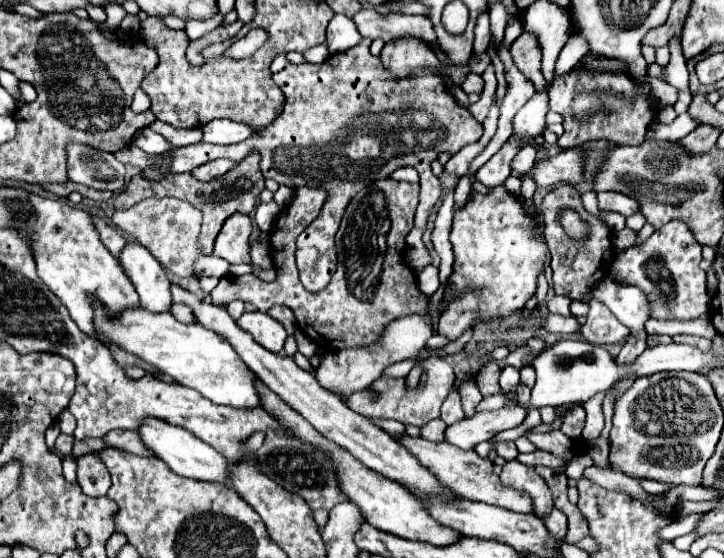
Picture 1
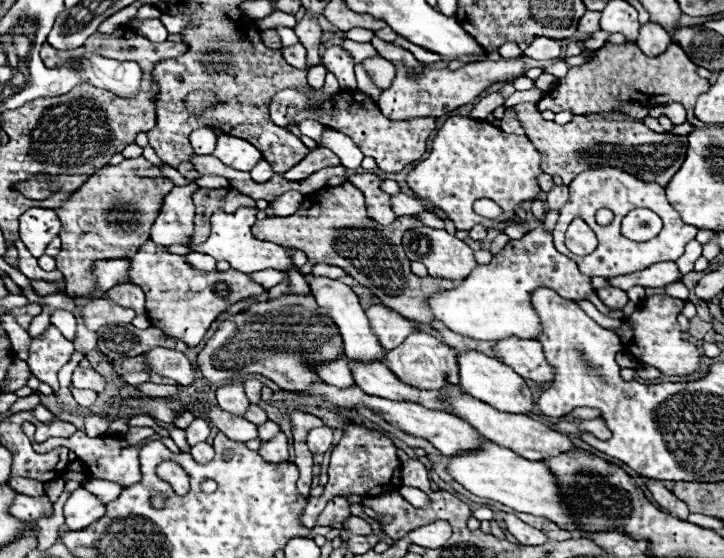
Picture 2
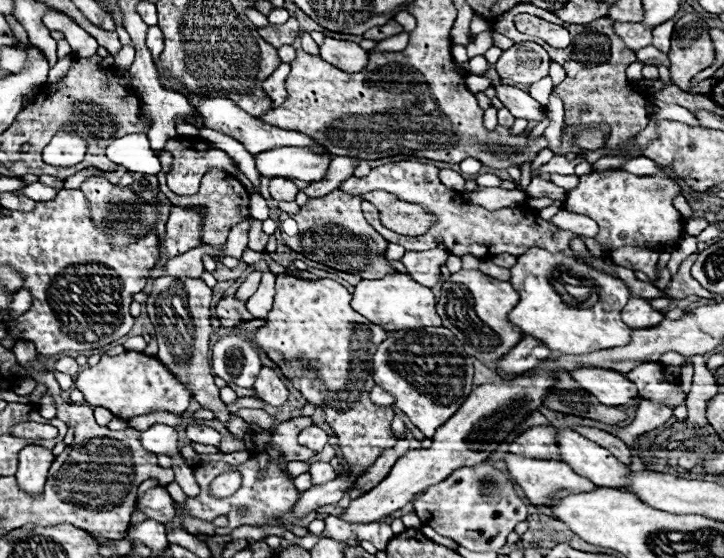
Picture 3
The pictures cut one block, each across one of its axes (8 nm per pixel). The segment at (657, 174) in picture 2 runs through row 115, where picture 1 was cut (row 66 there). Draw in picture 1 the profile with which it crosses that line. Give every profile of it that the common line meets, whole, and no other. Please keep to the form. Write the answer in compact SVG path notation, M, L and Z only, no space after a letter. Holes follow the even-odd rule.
M522 32L510 44L510 56L512 56L514 64L518 66L518 70L522 70L522 74L526 74L526 78L532 80L532 84L536 86L536 92L544 92L547 84L540 68L542 54L540 54L536 36L530 32Z

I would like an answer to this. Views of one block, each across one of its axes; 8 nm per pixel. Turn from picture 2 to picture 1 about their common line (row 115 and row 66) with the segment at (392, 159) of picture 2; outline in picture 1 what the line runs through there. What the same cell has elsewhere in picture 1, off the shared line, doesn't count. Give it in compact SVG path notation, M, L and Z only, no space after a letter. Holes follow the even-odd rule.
M364 38L348 52L330 56L322 64L292 64L286 54L272 62L272 80L286 96L282 114L260 136L252 136L232 146L212 146L206 142L170 148L168 166L148 166L142 170L146 180L162 180L172 172L190 172L192 168L216 158L240 162L252 150L262 154L260 170L266 178L290 188L312 186L322 188L328 198L322 216L330 220L314 220L300 236L296 262L300 282L308 292L320 292L328 286L336 272L334 236L340 228L348 202L376 178L388 178L400 166L412 166L420 172L420 204L416 208L416 224L408 234L406 264L412 272L420 272L432 264L432 256L422 242L428 216L442 196L440 180L432 174L430 164L444 150L458 152L462 146L482 136L482 124L474 120L470 110L456 102L448 86L436 74L412 74L408 78L390 76L380 58L370 54L370 40Z

